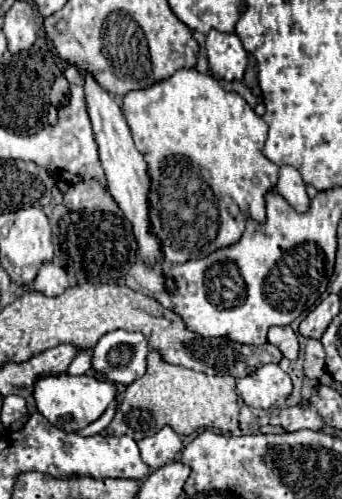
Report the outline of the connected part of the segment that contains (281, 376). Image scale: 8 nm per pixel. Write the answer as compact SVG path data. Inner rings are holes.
M267 364L253 374L237 380L237 396L251 408L269 410L279 400L287 400L293 392L293 384L287 372L277 364Z

